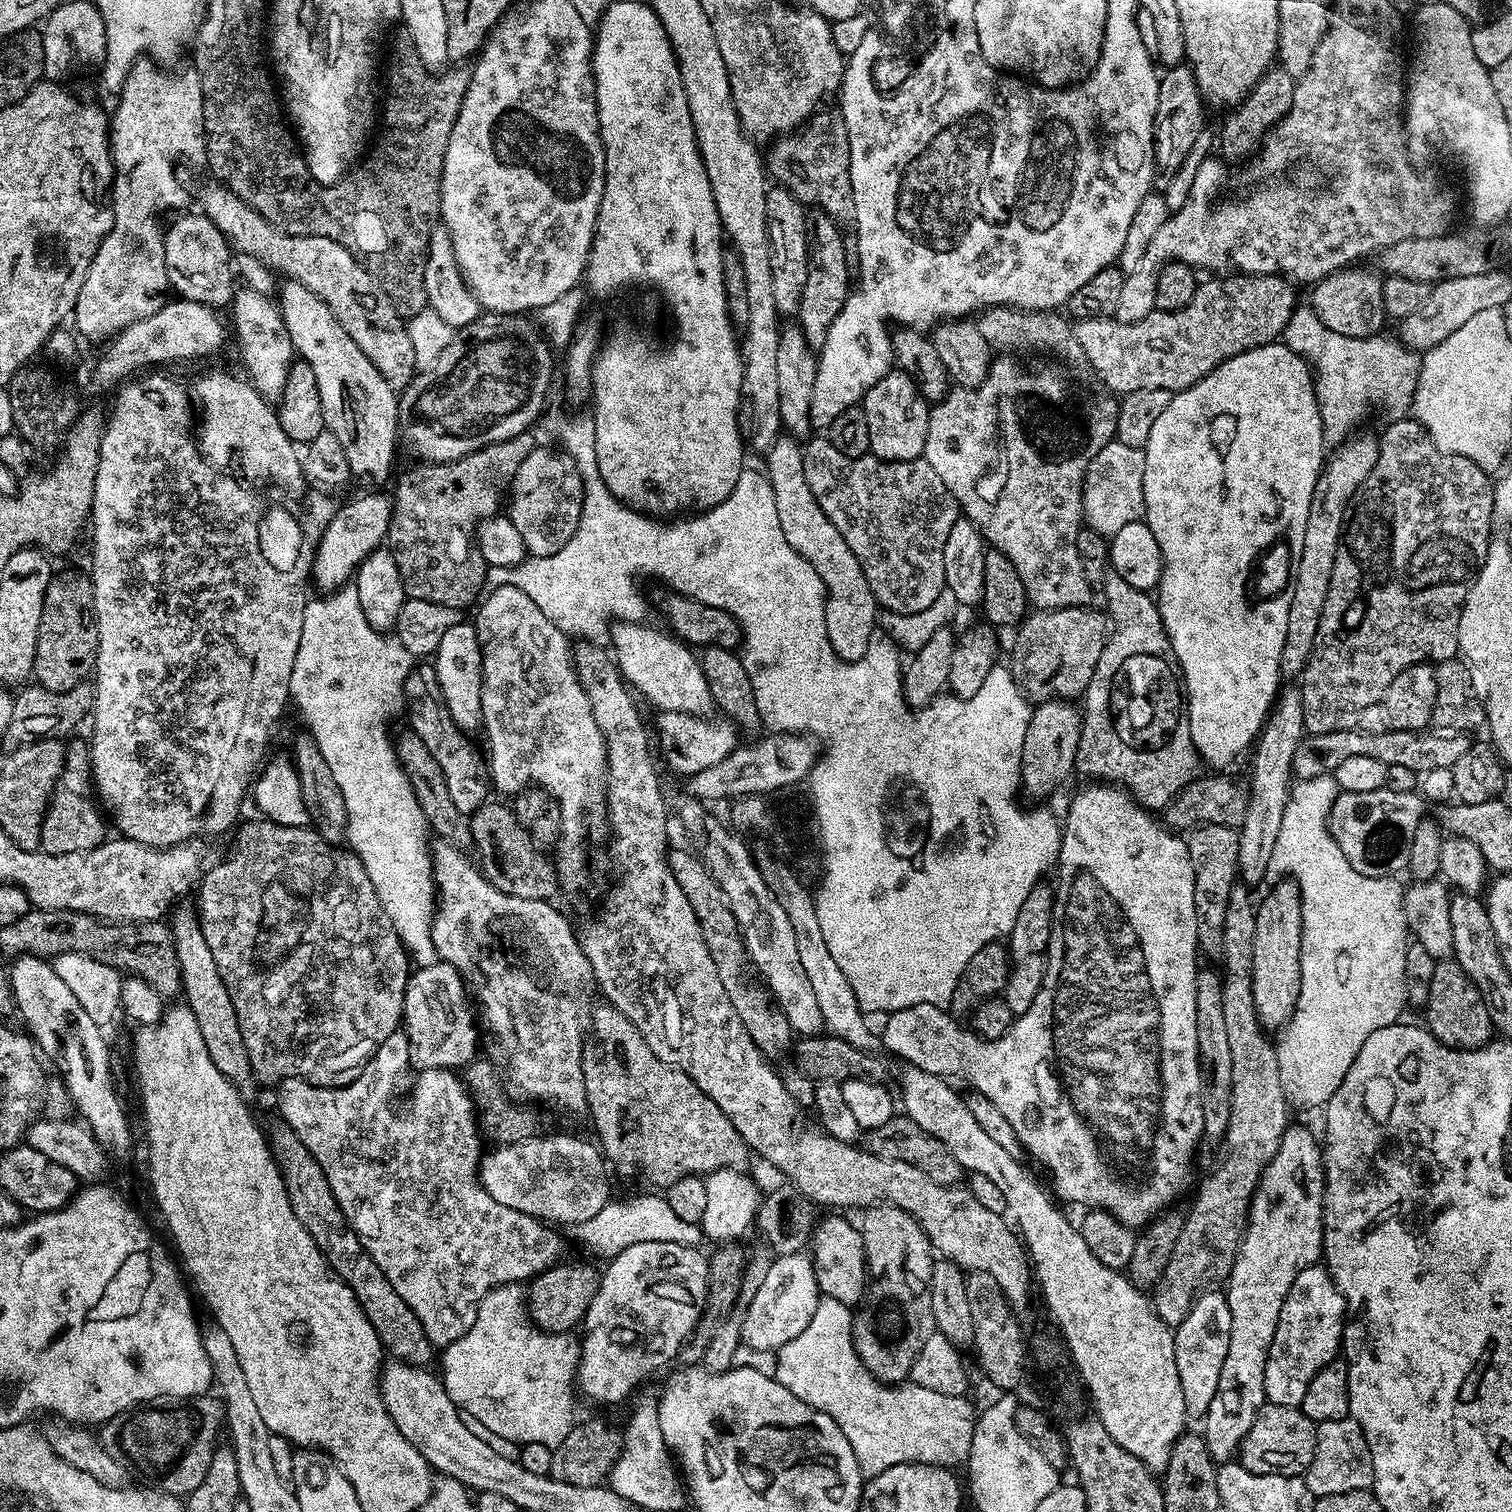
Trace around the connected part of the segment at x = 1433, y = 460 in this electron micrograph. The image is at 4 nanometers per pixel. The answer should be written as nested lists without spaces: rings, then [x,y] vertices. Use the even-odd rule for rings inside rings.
[[[1396,418],[1396,419],[1393,419],[1393,420],[1392,420],[1392,421],[1391,421],[1391,423],[1392,423],[1392,425],[1390,425],[1390,426],[1389,426],[1389,428],[1388,428],[1388,429],[1386,429],[1386,430],[1385,430],[1385,432],[1384,432],[1384,433],[1382,433],[1382,434],[1381,434],[1381,433],[1379,433],[1379,436],[1378,436],[1378,439],[1379,439],[1379,442],[1380,442],[1380,457],[1379,457],[1379,458],[1378,458],[1378,462],[1374,462],[1374,470],[1370,470],[1370,474],[1369,474],[1369,475],[1368,475],[1368,476],[1367,476],[1367,478],[1365,478],[1365,479],[1364,479],[1364,481],[1363,481],[1363,482],[1362,482],[1362,484],[1361,484],[1361,486],[1360,486],[1360,489],[1358,489],[1358,490],[1357,490],[1357,492],[1356,492],[1356,493],[1354,493],[1354,495],[1352,495],[1352,503],[1351,503],[1351,504],[1349,504],[1349,506],[1348,506],[1348,515],[1347,515],[1347,517],[1346,517],[1346,519],[1345,519],[1345,521],[1344,521],[1344,529],[1343,529],[1343,530],[1342,530],[1342,534],[1341,534],[1341,535],[1340,535],[1340,545],[1339,545],[1339,546],[1338,546],[1338,554],[1337,554],[1337,555],[1336,555],[1336,557],[1335,557],[1335,558],[1334,558],[1334,570],[1333,570],[1333,571],[1332,571],[1332,573],[1331,573],[1331,574],[1330,574],[1330,590],[1326,590],[1326,606],[1322,606],[1322,622],[1318,622],[1318,634],[1314,634],[1314,650],[1313,650],[1313,651],[1312,651],[1312,653],[1311,653],[1311,654],[1310,654],[1310,658],[1309,658],[1309,659],[1308,659],[1308,664],[1307,664],[1307,665],[1306,665],[1306,666],[1305,666],[1305,667],[1304,667],[1304,671],[1303,671],[1303,673],[1302,673],[1302,675],[1301,675],[1301,676],[1300,676],[1300,677],[1299,677],[1299,680],[1298,680],[1298,687],[1299,687],[1299,689],[1300,689],[1300,693],[1301,693],[1301,694],[1302,694],[1302,710],[1303,710],[1303,711],[1304,711],[1304,730],[1305,730],[1305,733],[1308,733],[1308,734],[1330,734],[1330,730],[1346,730],[1346,729],[1347,729],[1347,728],[1354,728],[1354,727],[1357,727],[1357,725],[1359,725],[1359,722],[1360,722],[1360,715],[1361,715],[1361,714],[1362,714],[1362,710],[1366,710],[1366,706],[1374,706],[1374,705],[1375,705],[1375,704],[1378,704],[1378,703],[1381,703],[1381,701],[1383,701],[1383,698],[1384,698],[1384,695],[1385,695],[1385,694],[1386,694],[1386,690],[1387,690],[1387,689],[1388,689],[1388,687],[1389,687],[1389,686],[1390,686],[1390,682],[1394,682],[1394,678],[1398,678],[1398,674],[1402,674],[1402,670],[1406,670],[1406,669],[1407,669],[1407,668],[1409,668],[1409,667],[1410,667],[1410,666],[1414,666],[1414,665],[1415,665],[1415,664],[1422,664],[1422,663],[1425,663],[1425,662],[1439,662],[1439,661],[1441,661],[1441,660],[1450,660],[1450,659],[1453,659],[1453,657],[1455,657],[1455,656],[1456,656],[1456,655],[1457,655],[1457,653],[1459,653],[1459,650],[1460,650],[1460,643],[1459,643],[1459,642],[1458,642],[1458,622],[1459,622],[1459,621],[1460,621],[1460,611],[1461,611],[1461,610],[1462,610],[1462,606],[1463,606],[1463,605],[1464,605],[1464,599],[1465,599],[1465,598],[1466,598],[1466,597],[1467,597],[1467,596],[1468,596],[1468,592],[1469,592],[1469,591],[1470,591],[1470,589],[1471,589],[1471,588],[1472,588],[1472,581],[1473,581],[1473,580],[1475,580],[1475,578],[1476,578],[1476,573],[1477,573],[1477,572],[1479,572],[1479,570],[1480,570],[1480,565],[1481,565],[1481,564],[1483,564],[1483,563],[1484,563],[1484,559],[1485,559],[1485,558],[1486,558],[1486,554],[1487,554],[1487,553],[1488,553],[1488,545],[1489,545],[1489,543],[1490,543],[1490,541],[1491,541],[1491,540],[1492,540],[1492,539],[1493,539],[1493,536],[1494,536],[1494,533],[1492,533],[1492,524],[1493,524],[1493,525],[1494,525],[1494,509],[1495,509],[1495,507],[1496,507],[1496,497],[1495,497],[1495,495],[1494,495],[1494,484],[1493,484],[1493,481],[1491,481],[1491,482],[1490,482],[1490,481],[1488,481],[1488,476],[1487,476],[1487,474],[1486,474],[1486,473],[1484,473],[1484,472],[1487,472],[1487,471],[1485,471],[1485,469],[1484,469],[1484,468],[1483,468],[1483,467],[1481,467],[1481,465],[1479,465],[1479,464],[1475,464],[1475,463],[1474,463],[1474,461],[1473,461],[1473,460],[1471,460],[1471,459],[1470,459],[1470,458],[1466,458],[1466,457],[1465,457],[1465,456],[1459,456],[1459,455],[1458,455],[1458,454],[1450,454],[1450,453],[1449,453],[1449,452],[1443,452],[1443,451],[1442,451],[1442,450],[1438,450],[1438,446],[1434,446],[1434,442],[1433,442],[1433,441],[1432,441],[1432,439],[1431,439],[1431,438],[1430,438],[1430,434],[1429,434],[1429,433],[1428,433],[1428,432],[1427,432],[1427,430],[1426,430],[1426,429],[1425,429],[1425,428],[1424,428],[1424,425],[1423,425],[1423,424],[1421,424],[1421,423],[1420,423],[1420,421],[1419,421],[1419,420],[1417,420],[1417,419],[1415,419],[1415,418]]]

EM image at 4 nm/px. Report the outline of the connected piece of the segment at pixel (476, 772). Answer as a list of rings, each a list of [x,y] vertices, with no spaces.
[[[420,662],[412,669],[412,673],[404,683],[404,707],[410,723],[410,730],[426,742],[426,750],[434,754],[434,762],[442,766],[446,774],[446,790],[450,790],[450,798],[454,806],[465,814],[476,812],[489,799],[490,768],[485,757],[471,744],[469,737],[454,722],[442,694],[442,686],[438,682],[435,663]]]

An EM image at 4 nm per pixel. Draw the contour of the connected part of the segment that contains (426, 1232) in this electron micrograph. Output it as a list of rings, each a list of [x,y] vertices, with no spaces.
[[[397,1030],[382,1042],[382,1046],[376,1048],[372,1059],[364,1065],[362,1071],[351,1084],[345,1084],[342,1088],[319,1088],[316,1084],[307,1084],[304,1080],[285,1080],[280,1092],[280,1116],[279,1119],[292,1128],[294,1134],[300,1136],[306,1150],[317,1160],[318,1166],[325,1172],[326,1181],[330,1184],[334,1198],[338,1206],[348,1219],[350,1226],[356,1231],[361,1240],[361,1246],[368,1252],[370,1258],[378,1264],[378,1270],[386,1274],[390,1286],[398,1290],[402,1302],[414,1310],[418,1322],[422,1322],[422,1330],[426,1338],[434,1346],[444,1346],[450,1338],[466,1334],[470,1326],[476,1321],[476,1306],[481,1298],[501,1284],[514,1284],[528,1282],[540,1275],[546,1268],[561,1259],[560,1236],[555,1227],[541,1222],[530,1214],[519,1213],[518,1210],[502,1206],[487,1193],[480,1183],[478,1175],[482,1161],[480,1154],[480,1140],[482,1133],[478,1123],[478,1112],[474,1107],[472,1097],[468,1095],[468,1089],[461,1077],[455,1071],[447,1068],[425,1068],[419,1073],[416,1085],[412,1088],[412,1097],[401,1108],[396,1108],[396,1095],[400,1092],[400,1083],[404,1080],[404,1067],[409,1067],[408,1037],[403,1031]]]

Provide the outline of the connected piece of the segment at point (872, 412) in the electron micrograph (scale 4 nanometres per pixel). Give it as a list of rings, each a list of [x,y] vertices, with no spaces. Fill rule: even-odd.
[[[889,370],[865,392],[862,407],[870,430],[870,452],[880,460],[919,460],[924,455],[930,404],[910,376]]]

